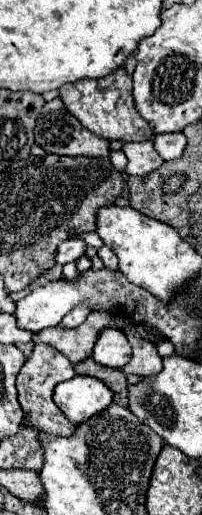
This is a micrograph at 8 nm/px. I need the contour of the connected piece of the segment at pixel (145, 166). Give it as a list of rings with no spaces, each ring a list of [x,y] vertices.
[[[152,141],[126,143],[122,151],[128,157],[128,167],[126,167],[128,175],[146,175],[164,163],[164,159],[154,149]]]

